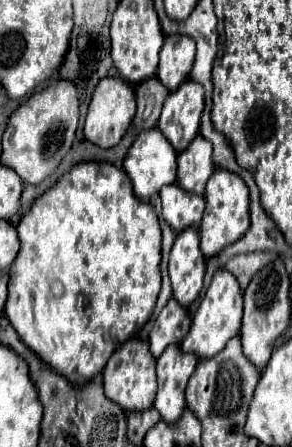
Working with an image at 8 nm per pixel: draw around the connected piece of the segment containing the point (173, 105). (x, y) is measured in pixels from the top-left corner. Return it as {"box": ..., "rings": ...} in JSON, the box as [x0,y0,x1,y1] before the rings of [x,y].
{"box":[158,79,204,153],"rings":[[[192,79],[182,83],[174,93],[168,95],[158,129],[176,149],[182,153],[200,129],[200,115],[204,111],[204,87]]]}

